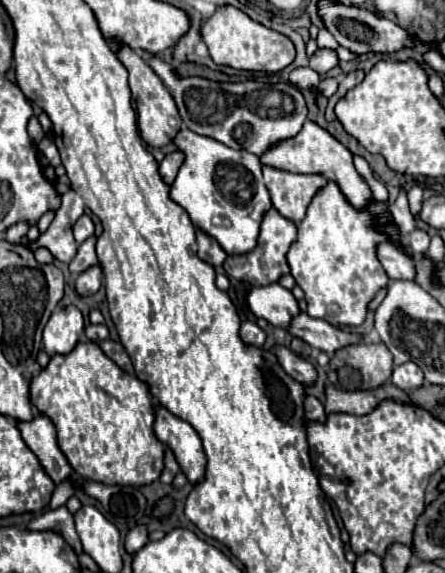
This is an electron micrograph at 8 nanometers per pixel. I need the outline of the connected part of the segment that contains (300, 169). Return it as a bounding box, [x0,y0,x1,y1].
[261,121,375,211]

